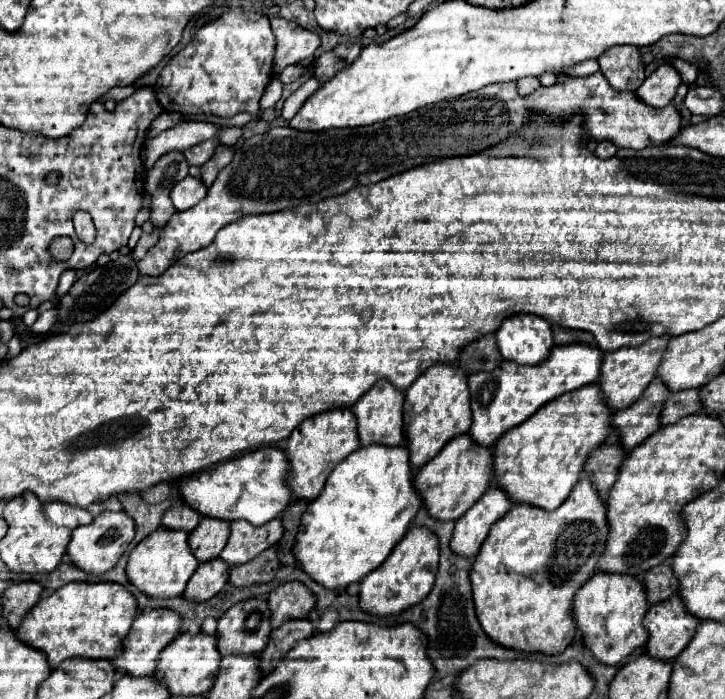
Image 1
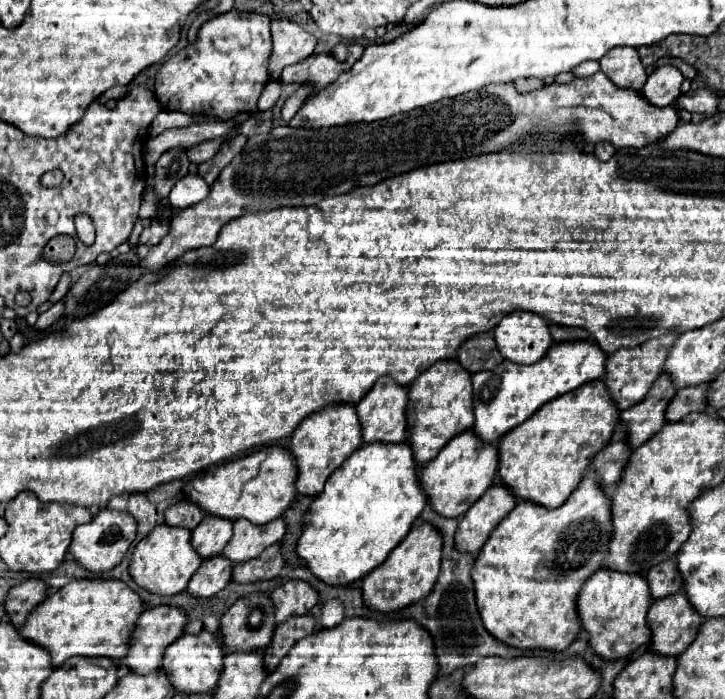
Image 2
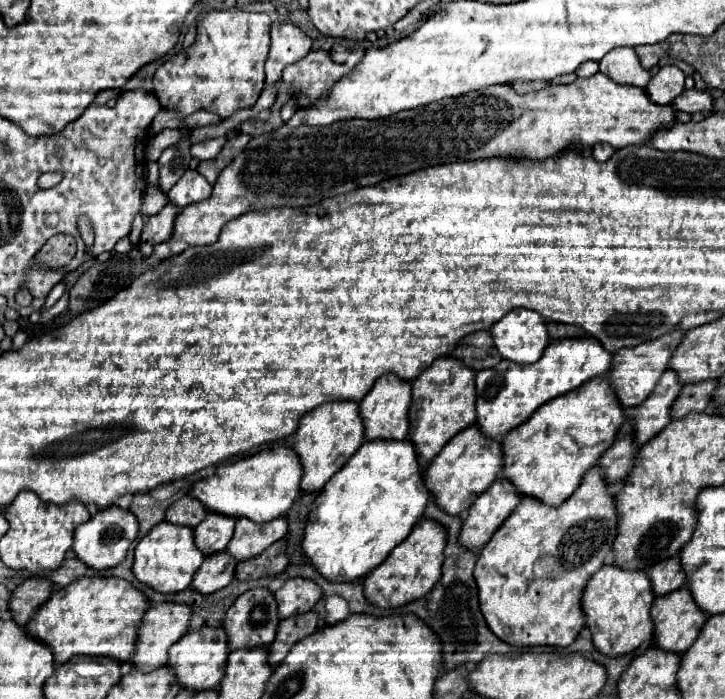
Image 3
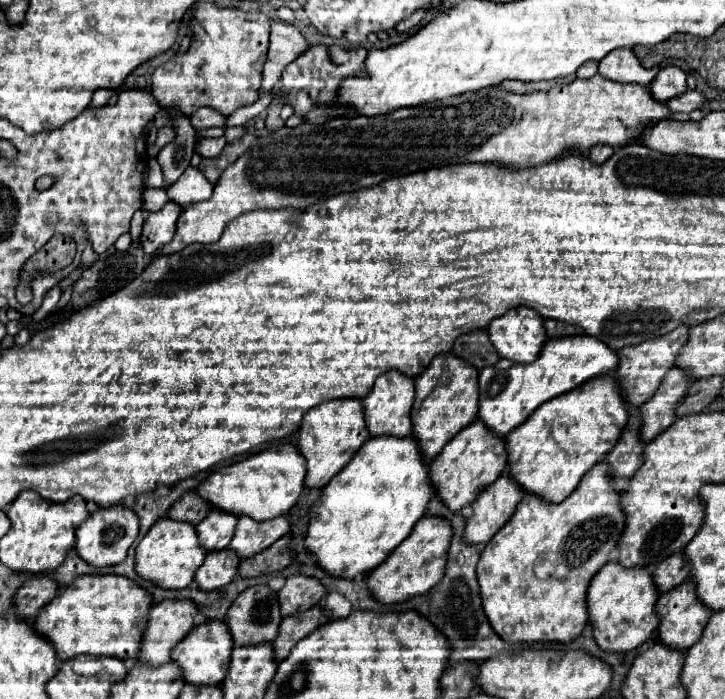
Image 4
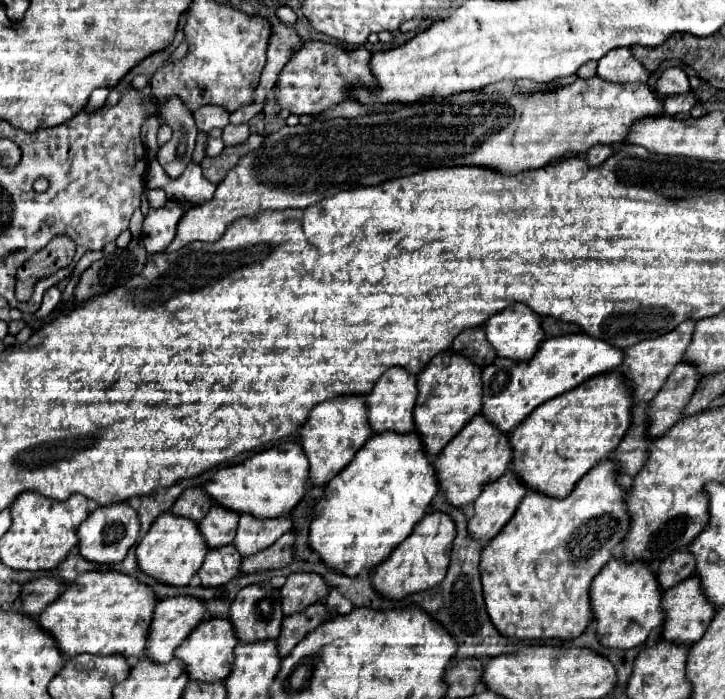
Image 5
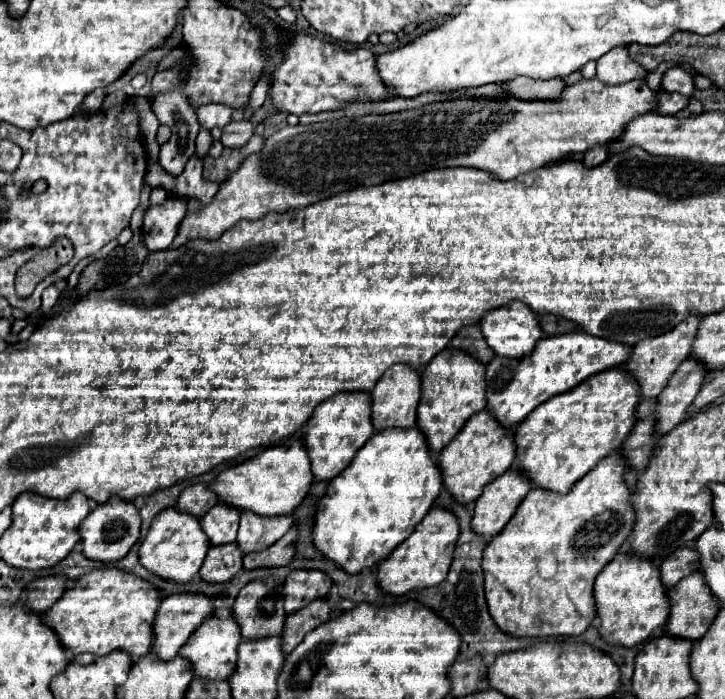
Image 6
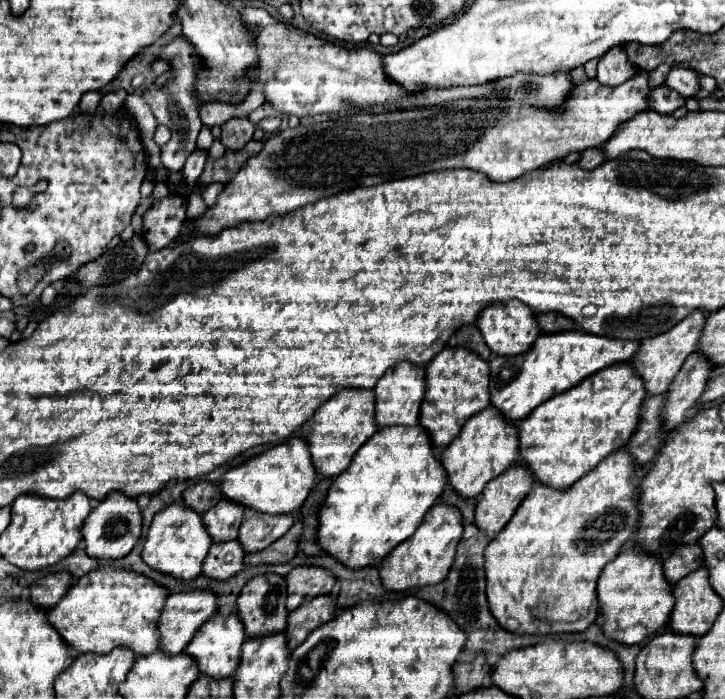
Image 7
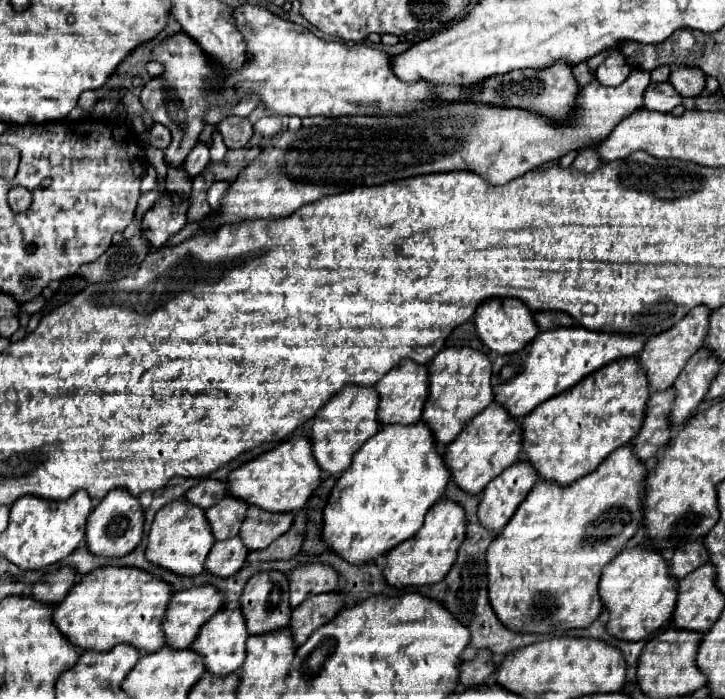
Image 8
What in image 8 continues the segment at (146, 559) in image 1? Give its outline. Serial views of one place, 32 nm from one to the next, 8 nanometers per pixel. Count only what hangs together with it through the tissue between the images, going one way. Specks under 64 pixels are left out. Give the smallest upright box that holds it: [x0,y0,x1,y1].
[146,500,216,576]

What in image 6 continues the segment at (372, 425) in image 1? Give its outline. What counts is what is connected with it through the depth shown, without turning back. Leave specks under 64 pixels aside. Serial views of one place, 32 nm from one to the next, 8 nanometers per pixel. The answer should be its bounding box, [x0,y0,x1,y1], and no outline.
[372,364,422,430]

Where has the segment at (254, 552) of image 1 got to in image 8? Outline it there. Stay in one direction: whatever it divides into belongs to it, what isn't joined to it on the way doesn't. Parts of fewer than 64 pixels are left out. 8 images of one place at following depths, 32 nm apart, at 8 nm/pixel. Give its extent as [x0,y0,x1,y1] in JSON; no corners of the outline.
[240,506,294,550]

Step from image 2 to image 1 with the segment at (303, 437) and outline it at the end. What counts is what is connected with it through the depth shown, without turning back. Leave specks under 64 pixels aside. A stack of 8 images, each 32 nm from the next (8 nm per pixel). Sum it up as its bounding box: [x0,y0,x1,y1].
[286,408,360,500]

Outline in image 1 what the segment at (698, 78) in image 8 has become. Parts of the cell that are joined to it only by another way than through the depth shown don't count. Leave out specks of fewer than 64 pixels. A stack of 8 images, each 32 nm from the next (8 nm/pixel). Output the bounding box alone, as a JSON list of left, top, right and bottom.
[636,64,682,108]

